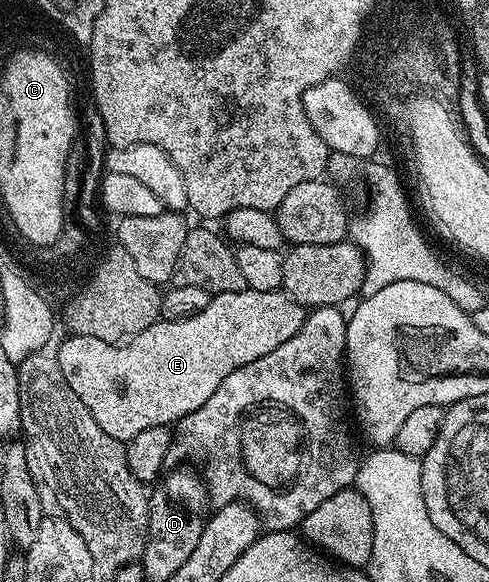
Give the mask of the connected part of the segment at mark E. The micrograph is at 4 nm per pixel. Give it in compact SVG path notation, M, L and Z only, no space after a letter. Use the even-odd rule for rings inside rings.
M246 287L242 292L210 295L207 307L199 310L199 314L182 320L162 318L124 342L66 335L66 340L55 349L55 355L59 370L63 370L63 378L67 378L67 386L79 394L79 402L91 410L95 422L99 422L111 438L128 442L143 430L169 428L187 414L199 410L199 406L203 406L203 402L219 390L219 382L223 382L227 374L263 358L263 354L271 354L271 350L279 350L287 338L295 338L297 331L305 324L306 315L306 309L296 304L284 291L260 292Z

